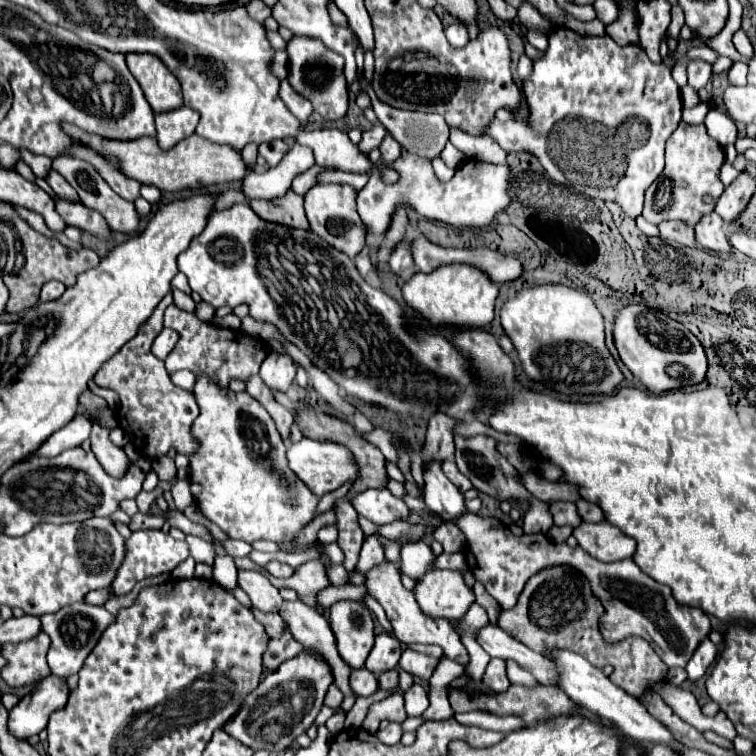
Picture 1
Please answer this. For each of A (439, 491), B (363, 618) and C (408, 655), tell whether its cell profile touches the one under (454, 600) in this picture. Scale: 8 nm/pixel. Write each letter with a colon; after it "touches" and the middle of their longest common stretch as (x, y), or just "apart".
A: apart
B: apart
C: apart

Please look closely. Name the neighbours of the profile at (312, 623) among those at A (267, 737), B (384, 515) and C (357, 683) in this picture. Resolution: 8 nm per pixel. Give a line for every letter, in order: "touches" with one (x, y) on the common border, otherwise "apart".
A: touches (324, 661)
B: apart
C: touches (349, 683)

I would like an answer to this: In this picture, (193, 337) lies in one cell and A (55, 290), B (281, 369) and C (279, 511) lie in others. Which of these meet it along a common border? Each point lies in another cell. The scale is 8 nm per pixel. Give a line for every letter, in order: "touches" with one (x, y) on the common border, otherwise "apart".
A: apart
B: touches (262, 361)
C: touches (211, 379)

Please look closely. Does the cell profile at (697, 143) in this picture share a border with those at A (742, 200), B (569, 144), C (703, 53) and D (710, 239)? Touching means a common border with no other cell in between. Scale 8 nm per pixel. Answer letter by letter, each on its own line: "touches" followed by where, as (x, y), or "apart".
A: touches (718, 198)
B: touches (661, 171)
C: apart
D: touches (702, 217)

